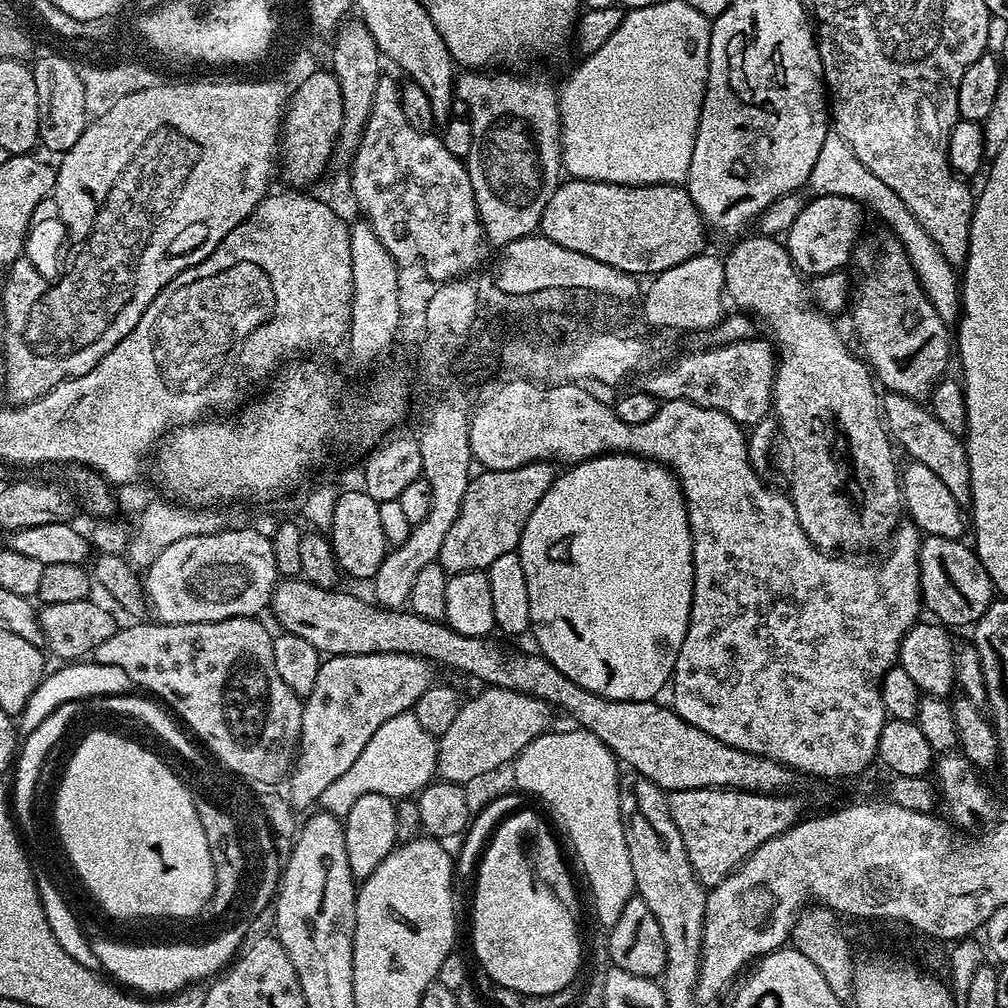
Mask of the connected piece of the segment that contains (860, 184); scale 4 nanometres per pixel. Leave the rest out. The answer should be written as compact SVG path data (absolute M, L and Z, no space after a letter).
M830 134L826 138L826 142L822 142L818 162L814 162L814 170L810 170L806 188L807 191L810 190L809 193L812 196L849 196L865 209L873 208L888 223L885 224L887 231L896 235L898 242L902 242L904 252L910 258L910 266L914 266L918 282L922 286L926 298L938 312L938 318L944 320L948 326L957 323L962 312L957 269L946 262L946 258L942 258L942 250L938 250L934 238L930 238L930 234L926 234L926 230L922 230L918 218L914 218L914 214L910 214L910 210L906 210L906 202L902 202L902 198L898 198L898 194L894 194L894 190L890 190L890 186L886 186L886 182L882 182L882 178L870 174L870 170L866 170L866 166L862 166L862 162L858 162L854 150L850 150L850 146L846 146L846 142L841 136Z

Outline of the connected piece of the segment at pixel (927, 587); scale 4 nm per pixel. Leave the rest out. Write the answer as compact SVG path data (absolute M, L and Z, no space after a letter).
M924 536L920 541L920 553L918 554L918 566L920 567L920 599L923 607L933 612L935 619L949 629L974 626L986 614L986 610L994 599L994 589L990 574L982 566L982 562L976 557L971 547L964 545L963 539L938 538L937 536Z

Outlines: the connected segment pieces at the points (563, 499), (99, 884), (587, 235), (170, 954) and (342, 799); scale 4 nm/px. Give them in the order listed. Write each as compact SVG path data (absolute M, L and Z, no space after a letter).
M609 453L583 460L561 471L553 480L550 490L542 494L542 502L534 506L534 514L522 530L518 549L522 571L526 574L526 591L530 594L530 636L536 639L539 655L545 656L566 678L578 686L611 700L656 700L659 692L665 691L672 679L672 671L686 638L690 606L692 605L692 531L688 525L688 508L679 484L672 474L661 464L646 460L642 456L627 453Z
M127 735L116 739L114 736L91 736L80 748L79 755L72 761L71 771L64 780L63 792L59 800L60 832L63 832L64 843L77 868L83 873L88 885L91 885L96 896L104 905L115 913L127 913L131 918L138 916L196 916L209 907L212 892L215 890L214 866L210 862L210 846L206 846L206 833L202 831L202 822L198 822L198 812L191 801L191 794L183 785L183 779L176 777L154 753L140 744L129 740Z
M567 179L563 181L559 187L556 188L554 194L551 195L550 201L547 203L546 210L543 211L540 219L539 233L548 237L552 242L556 242L568 250L574 250L582 254L587 254L592 258L604 264L612 265L616 269L620 269L630 275L635 275L642 278L644 274L647 276L655 276L672 268L684 261L690 259L694 255L701 254L705 251L706 234L708 235L707 227L701 214L696 206L694 206L693 199L690 198L687 189L681 185L674 184L618 184L618 183L602 183L600 180L574 180Z
M242 920L214 940L202 944L131 944L124 940L121 946L100 942L93 950L101 969L108 972L106 974L113 981L118 980L119 985L141 995L160 998L183 991L188 985L223 971L239 953L249 934L248 924Z
M411 710L390 718L390 722L382 722L378 730L374 730L374 738L366 742L366 750L358 754L358 762L337 778L322 794L319 807L331 812L333 816L344 817L362 798L362 794L382 794L393 798L412 798L420 789L433 783L436 776L437 741L428 735L417 722Z

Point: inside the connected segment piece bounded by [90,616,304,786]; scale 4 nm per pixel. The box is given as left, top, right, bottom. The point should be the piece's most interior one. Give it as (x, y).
(220, 677)

